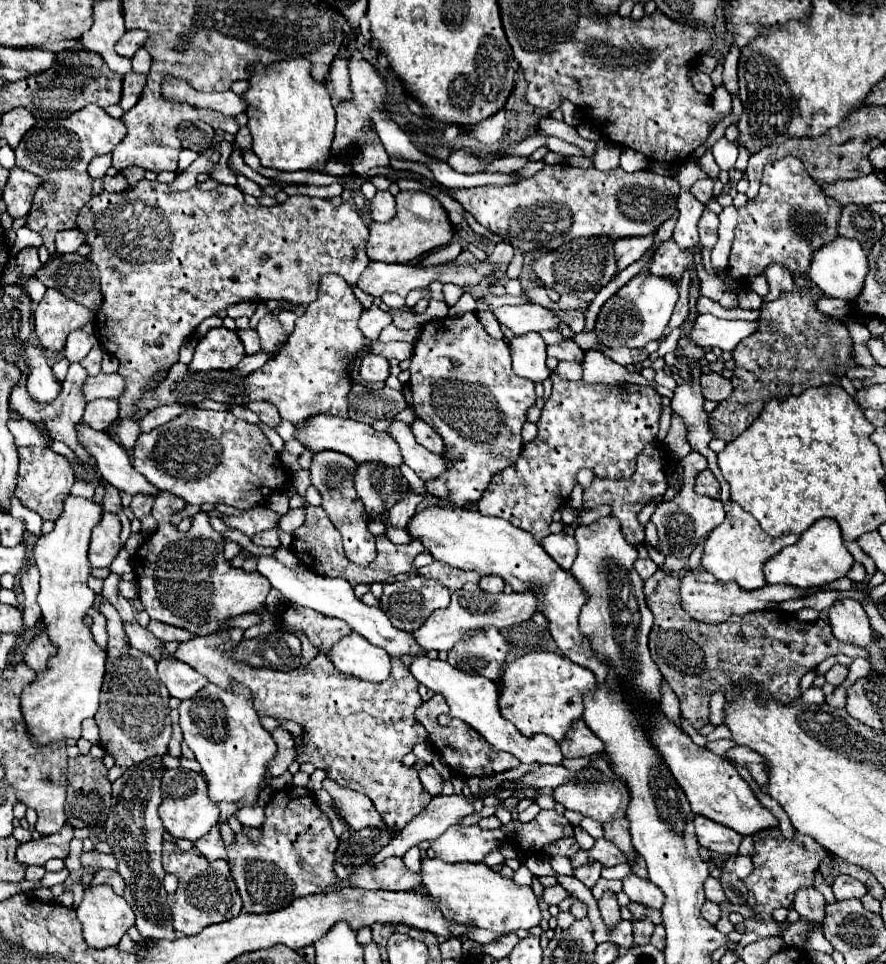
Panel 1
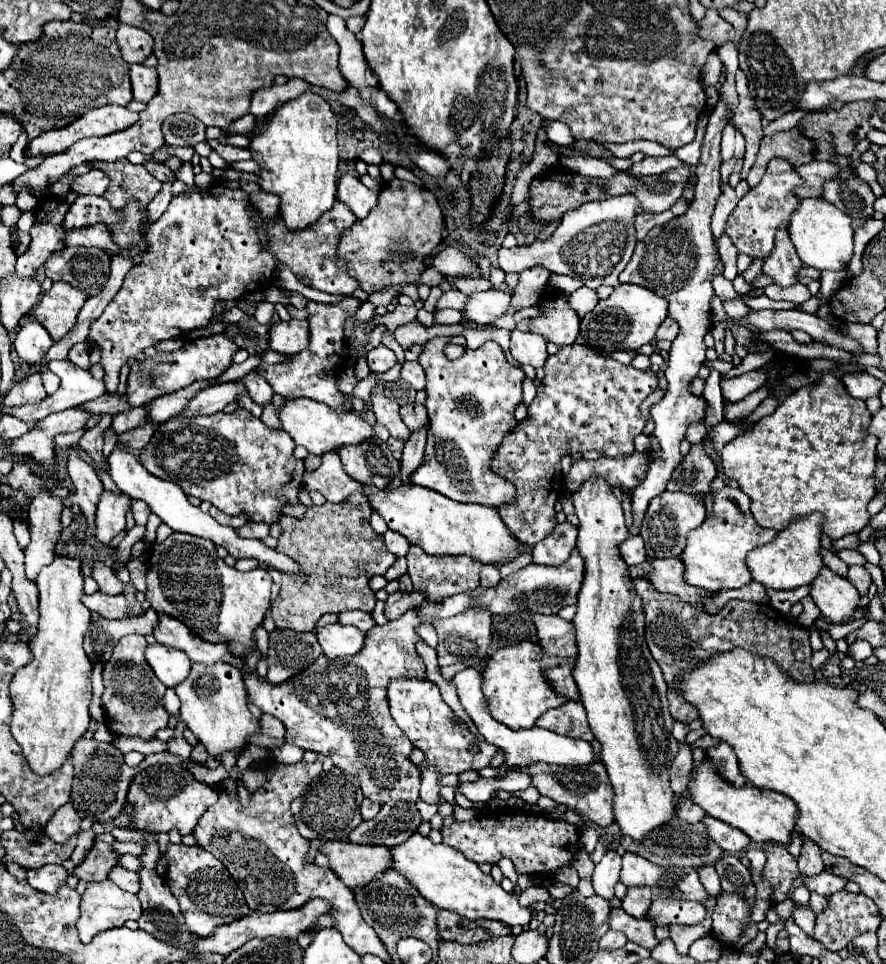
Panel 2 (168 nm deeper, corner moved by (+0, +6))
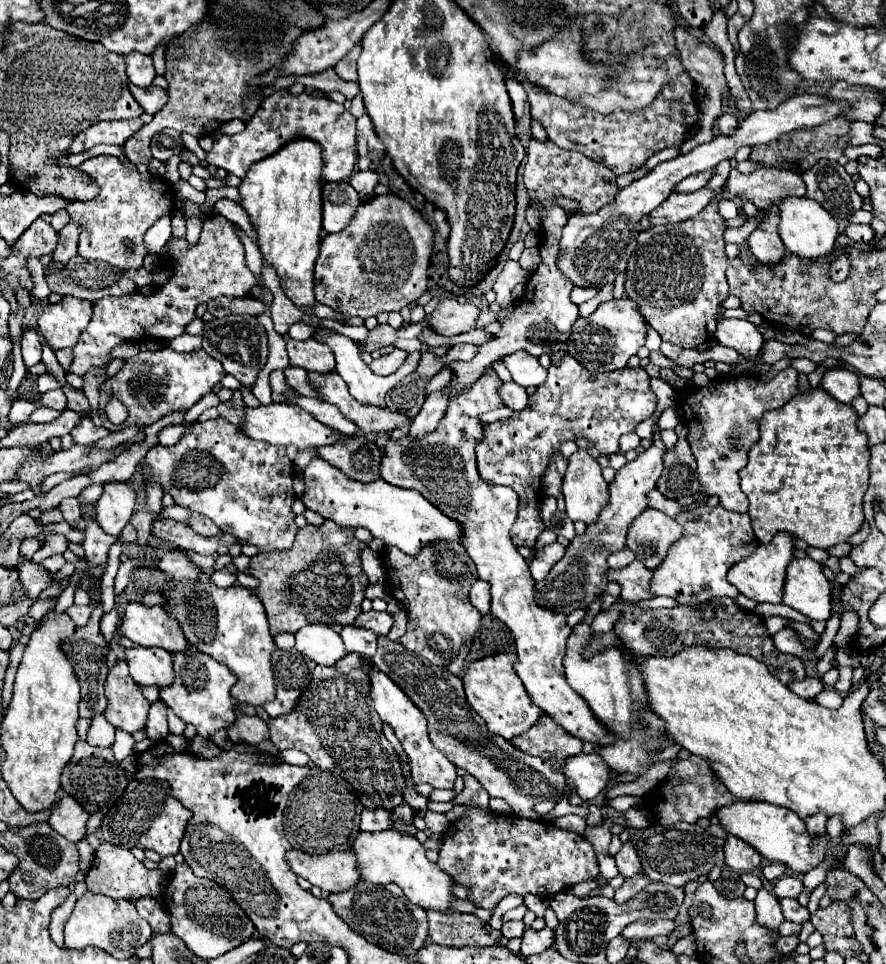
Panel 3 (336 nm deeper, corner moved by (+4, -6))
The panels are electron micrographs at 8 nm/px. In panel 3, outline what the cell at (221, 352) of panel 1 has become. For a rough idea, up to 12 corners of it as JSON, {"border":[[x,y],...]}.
{"border":[[204,350],[138,352],[106,380],[128,408],[110,432],[186,412],[222,378]]}

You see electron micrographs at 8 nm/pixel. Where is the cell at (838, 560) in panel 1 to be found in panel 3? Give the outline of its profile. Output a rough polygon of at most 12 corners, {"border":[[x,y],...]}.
{"border":[[778,532],[728,570],[754,602],[782,602],[792,534]]}

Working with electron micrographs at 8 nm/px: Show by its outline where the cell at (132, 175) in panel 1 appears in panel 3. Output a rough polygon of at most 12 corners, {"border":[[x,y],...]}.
{"border":[[90,158],[94,200],[70,202],[78,254],[140,270],[144,234],[174,212],[160,176]]}

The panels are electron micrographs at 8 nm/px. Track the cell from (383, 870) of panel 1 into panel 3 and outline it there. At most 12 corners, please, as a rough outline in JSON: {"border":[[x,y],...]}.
{"border":[[288,850],[290,870],[324,894],[358,882],[352,852]]}

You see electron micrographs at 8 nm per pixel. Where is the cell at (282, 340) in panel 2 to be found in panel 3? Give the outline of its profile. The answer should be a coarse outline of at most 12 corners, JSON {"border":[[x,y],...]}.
{"border":[[312,338],[286,340],[292,366],[320,374],[336,368],[332,350]]}

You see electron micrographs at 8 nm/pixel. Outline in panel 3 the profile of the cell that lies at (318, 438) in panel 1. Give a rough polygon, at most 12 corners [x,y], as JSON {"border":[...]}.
{"border":[[290,404],[246,408],[248,438],[298,450],[340,434]]}

